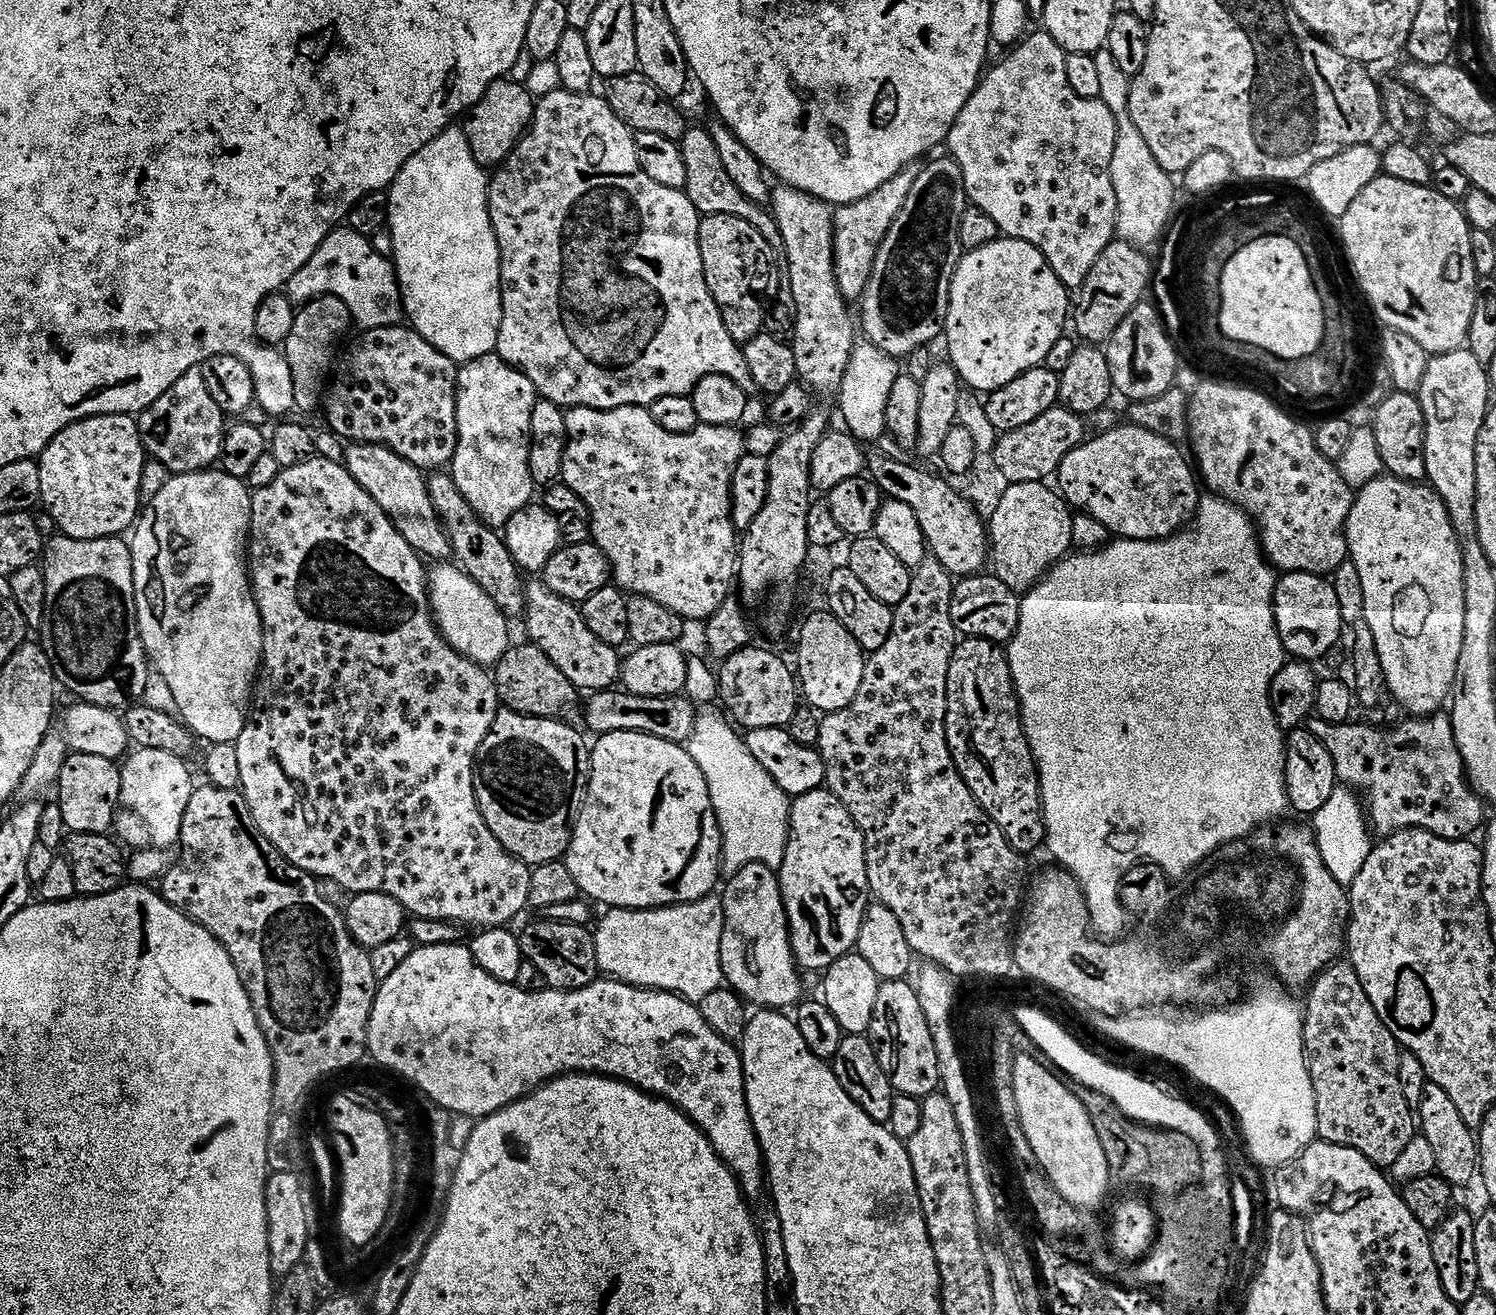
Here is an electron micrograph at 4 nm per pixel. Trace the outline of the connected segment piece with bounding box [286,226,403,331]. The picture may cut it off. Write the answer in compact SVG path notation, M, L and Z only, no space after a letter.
M333 227L322 246L311 256L310 262L306 262L306 266L298 269L288 280L286 288L289 299L299 304L313 295L317 298L339 296L349 311L354 312L355 321L361 323L365 331L395 327L403 315L395 267L372 244L369 237L358 234L352 228Z

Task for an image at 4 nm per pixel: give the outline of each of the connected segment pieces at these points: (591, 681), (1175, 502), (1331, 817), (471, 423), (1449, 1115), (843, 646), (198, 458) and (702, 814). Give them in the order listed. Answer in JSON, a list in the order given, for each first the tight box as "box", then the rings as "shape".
[{"box":[522,578,622,694],"shape":[[[536,578],[526,588],[526,607],[522,613],[524,628],[535,647],[542,650],[566,674],[566,678],[577,690],[595,694],[613,687],[612,683],[622,676],[622,656],[615,647],[601,642],[586,626],[583,611],[573,601],[562,598],[550,590],[543,579]]]},{"box":[1058,426,1198,536],"shape":[[[1113,426],[1101,431],[1097,440],[1089,439],[1068,452],[1058,469],[1059,491],[1073,509],[1092,516],[1109,530],[1123,529],[1132,536],[1166,534],[1170,528],[1174,528],[1172,524],[1177,524],[1184,512],[1188,512],[1192,493],[1198,490],[1192,482],[1193,469],[1190,464],[1188,469],[1183,454],[1172,445],[1175,443],[1169,437],[1148,428],[1127,427]]]},{"box":[1314,790,1374,886],"shape":[[[1337,790],[1314,814],[1316,845],[1322,854],[1326,869],[1343,886],[1350,886],[1354,878],[1366,866],[1366,858],[1372,853],[1374,836],[1366,819],[1366,808],[1361,797],[1352,790]]]},{"box":[450,354,538,530],"shape":[[[493,354],[472,360],[463,365],[456,373],[456,452],[452,455],[450,473],[462,498],[470,500],[496,500],[492,512],[484,512],[484,521],[488,527],[497,530],[507,526],[507,520],[513,518],[529,504],[538,491],[538,485],[530,470],[530,450],[532,449],[532,415],[538,403],[538,393],[534,382],[513,364],[508,364]]]},{"box":[1418,1082,1480,1186],"shape":[[[1428,1082],[1424,1086],[1418,1109],[1418,1128],[1434,1150],[1435,1171],[1441,1177],[1452,1186],[1468,1184],[1472,1179],[1477,1179],[1480,1170],[1480,1145],[1477,1133],[1458,1114],[1458,1106],[1450,1102],[1450,1094],[1446,1094],[1446,1090],[1442,1090],[1437,1084]]]},{"box":[798,614,866,714],"shape":[[[831,614],[810,617],[801,627],[799,652],[798,664],[802,674],[804,670],[802,688],[808,691],[809,702],[821,708],[824,714],[851,708],[862,686],[866,667],[866,653],[854,634],[850,634],[850,630],[846,630],[846,626],[842,626],[842,622]]]},{"box":[150,368,226,473],"shape":[[[191,368],[186,374],[182,374],[182,378],[178,378],[178,382],[174,382],[174,386],[167,394],[160,399],[159,404],[155,405],[154,413],[160,420],[164,420],[168,416],[168,432],[172,436],[176,436],[176,440],[184,448],[193,448],[196,452],[179,452],[172,444],[160,440],[156,445],[151,445],[150,452],[157,456],[166,467],[172,468],[173,473],[182,472],[199,472],[207,469],[209,466],[217,463],[218,457],[222,452],[222,444],[226,435],[226,414],[218,406],[218,402],[214,398],[214,394],[210,394],[208,382],[204,377],[200,368]]]},{"box":[566,732,723,909],"shape":[[[606,732],[603,733],[599,737],[600,740],[596,744],[596,749],[590,753],[590,759],[592,761],[592,767],[594,769],[595,775],[591,777],[590,783],[588,785],[588,801],[583,805],[584,813],[581,814],[580,817],[576,820],[576,828],[575,828],[575,820],[574,827],[570,832],[570,839],[568,842],[568,850],[566,853],[566,863],[568,869],[570,870],[570,874],[574,878],[574,882],[578,885],[581,890],[581,893],[586,897],[589,901],[597,900],[600,904],[608,904],[609,909],[613,908],[667,908],[670,905],[678,905],[678,904],[689,904],[690,902],[698,901],[704,896],[709,896],[713,893],[714,888],[712,888],[712,884],[716,883],[720,876],[722,877],[722,869],[723,869],[723,861],[722,861],[722,850],[723,850],[723,838],[722,832],[720,830],[720,826],[718,824],[718,818],[716,818],[715,812],[709,807],[709,799],[707,797],[708,794],[708,786],[706,782],[706,778],[703,777],[702,770],[699,769],[699,766],[696,764],[696,759],[691,756],[688,752],[687,747],[675,744],[674,742],[670,742],[669,740],[663,740],[662,738],[658,738],[657,736],[651,736],[650,734],[646,734],[645,732]]]}]

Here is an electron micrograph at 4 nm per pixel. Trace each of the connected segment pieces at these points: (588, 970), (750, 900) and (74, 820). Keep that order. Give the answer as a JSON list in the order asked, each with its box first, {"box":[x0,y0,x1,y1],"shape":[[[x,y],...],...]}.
[{"box":[519,919,600,991],"shape":[[[537,919],[537,924],[528,924],[524,929],[519,929],[520,949],[524,951],[525,961],[532,964],[544,975],[543,982],[549,989],[560,989],[562,991],[574,991],[579,988],[590,986],[596,979],[600,967],[596,957],[596,937],[585,925],[568,924],[564,920]]]},{"box":[720,864,801,1010],"shape":[[[752,864],[746,865],[728,881],[729,884],[722,891],[724,933],[720,947],[720,961],[727,987],[745,1001],[753,1000],[760,1004],[756,1006],[768,1010],[791,1009],[801,999],[801,973],[792,955],[788,915],[784,909],[784,895],[780,892],[780,877],[766,865]]]},{"box":[58,752,122,833],"shape":[[[77,752],[58,768],[60,788],[60,816],[72,832],[107,833],[113,827],[121,803],[120,782],[122,768],[117,761],[107,760],[94,754]]]}]

